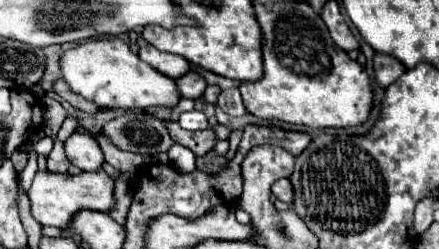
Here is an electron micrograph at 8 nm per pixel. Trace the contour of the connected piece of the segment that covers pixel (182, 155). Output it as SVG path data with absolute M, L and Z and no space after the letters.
M173 145L169 149L169 159L171 159L171 165L177 169L177 171L183 171L183 173L189 173L195 169L195 153L191 153L189 149L185 149L183 145Z

